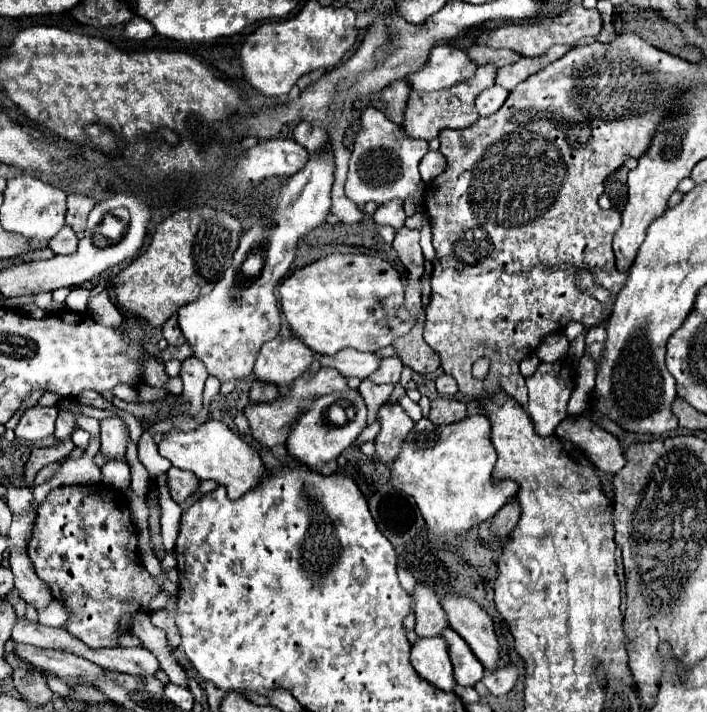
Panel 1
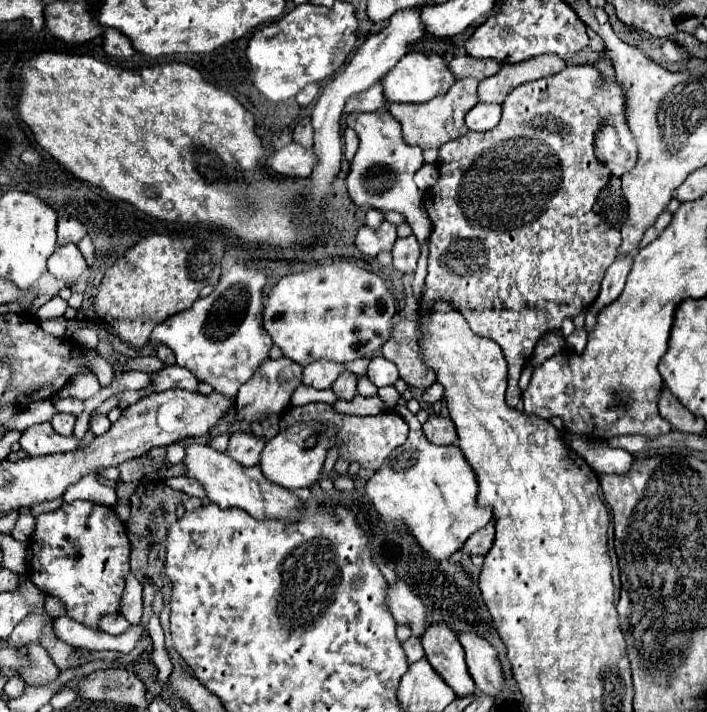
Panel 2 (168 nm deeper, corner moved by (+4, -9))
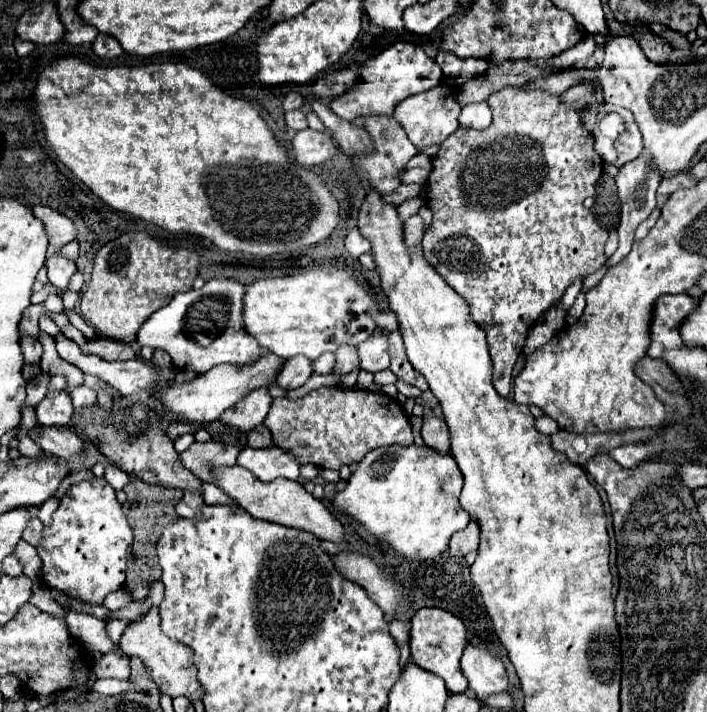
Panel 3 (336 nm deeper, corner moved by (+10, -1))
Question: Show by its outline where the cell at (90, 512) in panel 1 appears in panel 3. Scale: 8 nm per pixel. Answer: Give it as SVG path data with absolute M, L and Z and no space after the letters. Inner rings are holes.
M92 479L72 485L60 499L60 507L52 515L52 523L44 527L42 541L36 551L42 559L40 581L58 589L68 597L84 603L102 605L104 597L124 585L126 553L132 543L132 529L116 501L114 489L106 479Z

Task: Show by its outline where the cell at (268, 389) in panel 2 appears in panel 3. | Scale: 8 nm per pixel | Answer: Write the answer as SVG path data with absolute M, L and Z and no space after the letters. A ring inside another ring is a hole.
M264 385L260 389L252 389L234 407L226 409L220 415L220 421L240 431L250 431L264 421L264 417L270 411L270 405L272 405L272 397L268 393L268 385Z

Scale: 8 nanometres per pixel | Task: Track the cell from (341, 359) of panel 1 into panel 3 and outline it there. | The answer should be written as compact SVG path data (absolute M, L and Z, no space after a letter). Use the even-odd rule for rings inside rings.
M296 355L284 363L282 371L276 377L276 385L280 385L282 389L298 389L310 379L312 373L312 361L308 357Z

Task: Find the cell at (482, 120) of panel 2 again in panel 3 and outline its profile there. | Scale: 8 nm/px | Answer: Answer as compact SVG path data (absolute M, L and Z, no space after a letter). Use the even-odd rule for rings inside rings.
M482 101L482 103L464 105L458 121L460 121L462 127L472 127L472 129L484 129L484 127L488 127L490 121L492 121L488 103Z

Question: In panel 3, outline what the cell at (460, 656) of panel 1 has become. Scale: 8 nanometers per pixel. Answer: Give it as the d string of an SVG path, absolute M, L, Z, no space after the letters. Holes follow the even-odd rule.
M426 607L426 609L420 609L412 617L410 649L412 649L414 663L420 665L422 669L442 677L448 691L452 691L452 693L464 693L466 687L468 687L468 681L460 671L460 657L462 657L462 651L464 651L466 643L468 643L468 637L466 637L464 623L458 617L454 617L452 613L444 611L444 609Z

